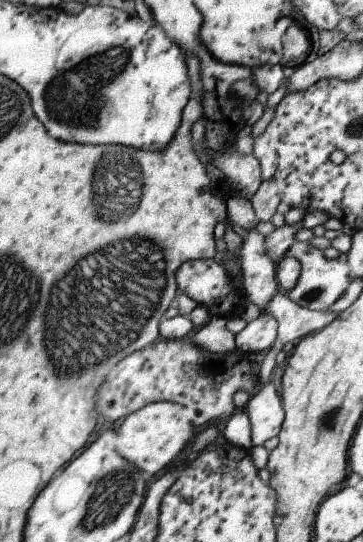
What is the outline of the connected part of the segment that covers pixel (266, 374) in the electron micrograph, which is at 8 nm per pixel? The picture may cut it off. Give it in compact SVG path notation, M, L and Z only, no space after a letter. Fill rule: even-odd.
M277 293L266 304L266 313L276 322L276 340L272 342L261 367L257 368L258 384L266 386L271 382L276 354L286 342L296 342L304 336L316 332L336 318L334 312L310 311L291 302L284 293Z

